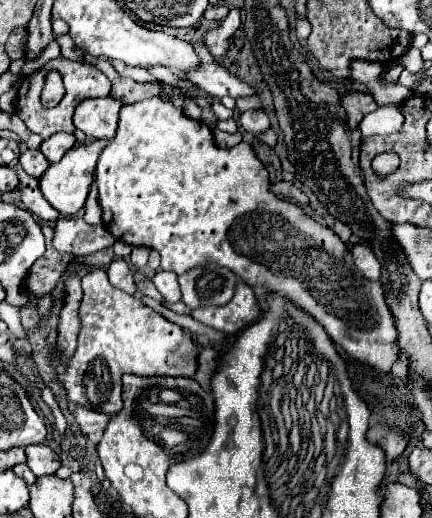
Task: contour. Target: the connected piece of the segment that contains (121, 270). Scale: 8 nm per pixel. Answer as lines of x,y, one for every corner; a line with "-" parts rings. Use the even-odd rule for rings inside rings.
115,258
115,262
107,266
107,274
109,274
109,282
115,288
125,290
127,294
135,294
137,292
135,280
133,280
133,270
129,268
129,264
123,258

